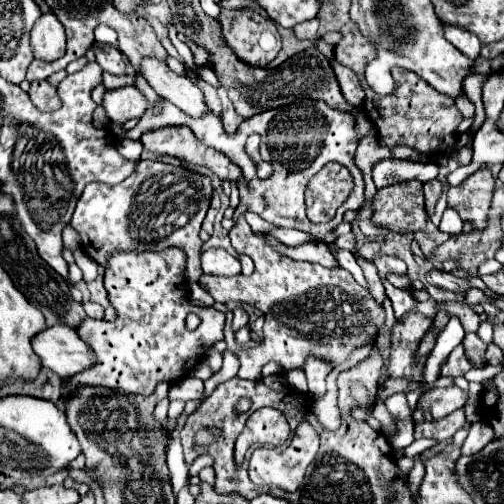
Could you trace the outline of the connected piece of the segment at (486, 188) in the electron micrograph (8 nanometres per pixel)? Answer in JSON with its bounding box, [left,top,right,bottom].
[448,167,494,231]

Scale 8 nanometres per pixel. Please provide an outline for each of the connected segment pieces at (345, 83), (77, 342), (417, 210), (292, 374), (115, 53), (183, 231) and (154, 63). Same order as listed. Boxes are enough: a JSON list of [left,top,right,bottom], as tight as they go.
[[330,61,365,106],[32,325,96,379],[372,181,426,233],[288,369,307,393],[94,43,126,75],[70,161,212,281],[138,57,210,117]]

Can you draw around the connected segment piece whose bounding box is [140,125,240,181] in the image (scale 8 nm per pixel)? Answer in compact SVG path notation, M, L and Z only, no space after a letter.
M170 125L160 129L150 129L142 135L142 145L158 155L174 155L186 163L210 167L220 179L238 181L240 169L218 149L208 147L196 139L190 127Z

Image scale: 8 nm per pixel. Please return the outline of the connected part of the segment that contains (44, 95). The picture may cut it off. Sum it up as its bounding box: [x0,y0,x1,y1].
[30,81,62,111]

